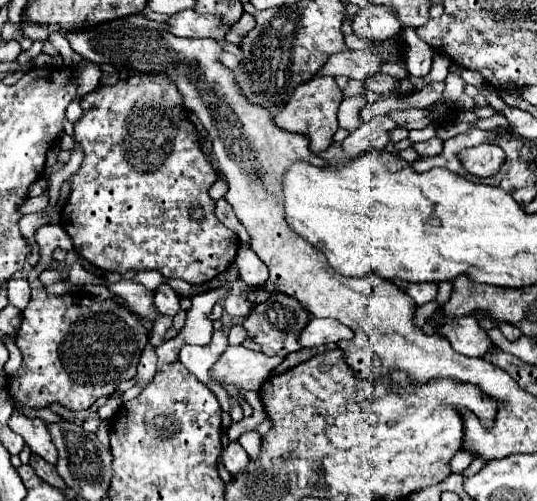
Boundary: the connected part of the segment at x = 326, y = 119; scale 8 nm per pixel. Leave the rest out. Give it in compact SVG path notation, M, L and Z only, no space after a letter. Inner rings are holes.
M315 76L309 82L301 84L299 90L295 90L291 102L275 116L275 126L287 132L303 134L309 138L309 148L313 154L319 154L329 148L333 134L337 132L337 108L341 104L343 96L341 90L337 88L335 80L331 76Z

